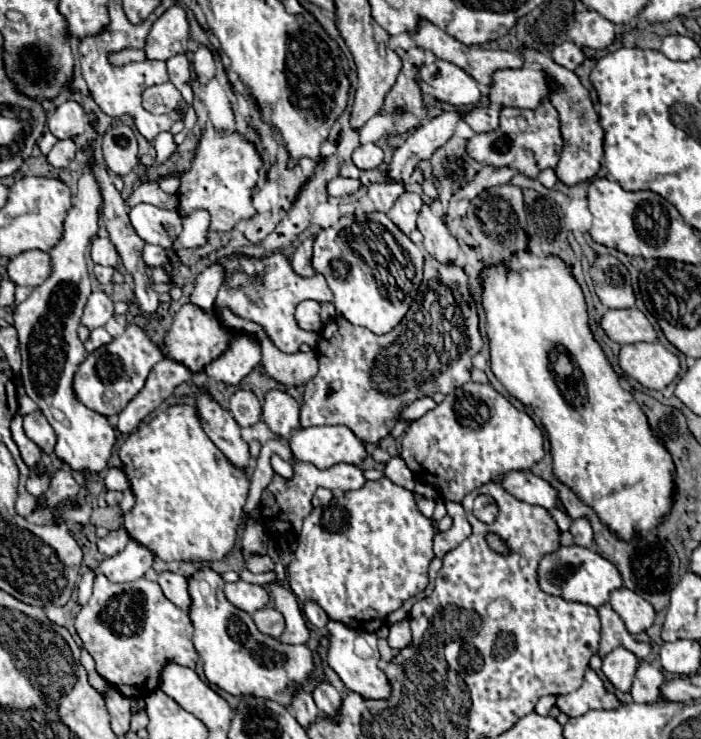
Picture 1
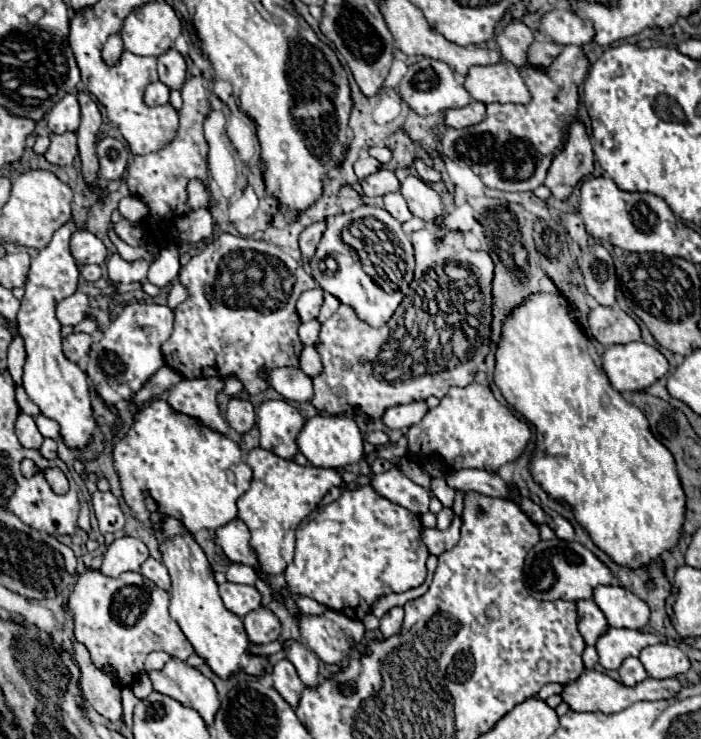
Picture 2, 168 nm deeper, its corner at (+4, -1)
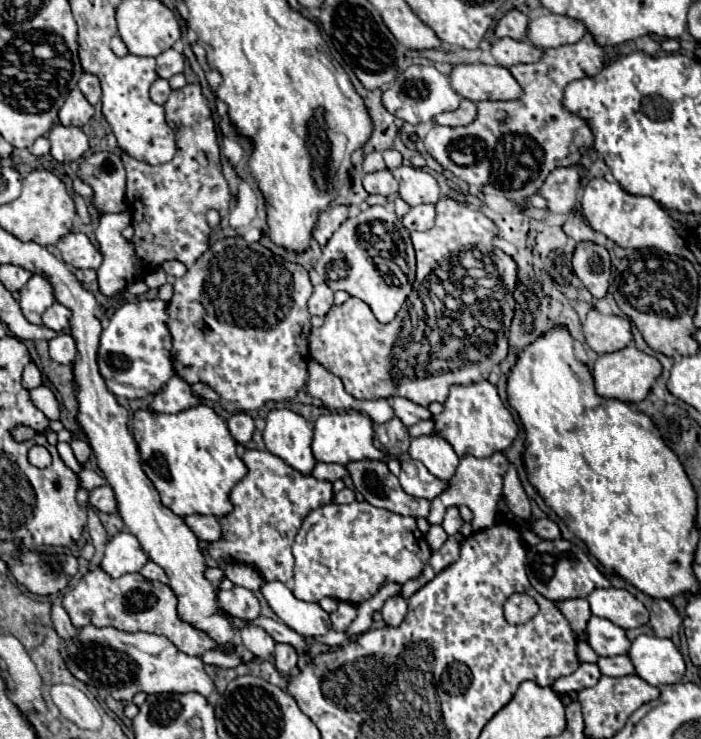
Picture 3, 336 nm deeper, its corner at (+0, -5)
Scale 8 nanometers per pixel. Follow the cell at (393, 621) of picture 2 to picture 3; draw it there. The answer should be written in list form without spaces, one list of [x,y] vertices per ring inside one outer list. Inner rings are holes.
[[[395,594],[395,596],[387,598],[387,602],[381,608],[383,620],[389,626],[399,626],[401,620],[403,620],[403,616],[405,616],[405,612],[407,612],[407,600],[401,594]]]

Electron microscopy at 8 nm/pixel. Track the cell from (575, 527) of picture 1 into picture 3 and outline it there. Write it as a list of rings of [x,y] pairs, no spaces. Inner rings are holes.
[[[549,518],[535,520],[535,522],[531,524],[531,530],[533,530],[539,538],[543,538],[543,540],[555,540],[555,538],[561,536],[561,534],[559,534],[559,526],[557,526],[553,520],[549,520]]]

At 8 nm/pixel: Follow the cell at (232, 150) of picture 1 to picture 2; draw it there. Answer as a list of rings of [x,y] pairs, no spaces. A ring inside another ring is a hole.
[[[191,180],[187,184],[187,206],[191,210],[199,210],[199,208],[211,208],[213,206],[213,198],[209,194],[209,190],[199,182],[199,180]]]

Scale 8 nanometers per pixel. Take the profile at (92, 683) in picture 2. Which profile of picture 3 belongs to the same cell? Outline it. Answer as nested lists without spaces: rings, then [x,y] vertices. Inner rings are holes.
[[[61,604],[51,606],[51,622],[53,622],[53,626],[61,638],[71,638],[77,632],[77,628],[71,624],[69,614],[65,612],[65,608]]]

